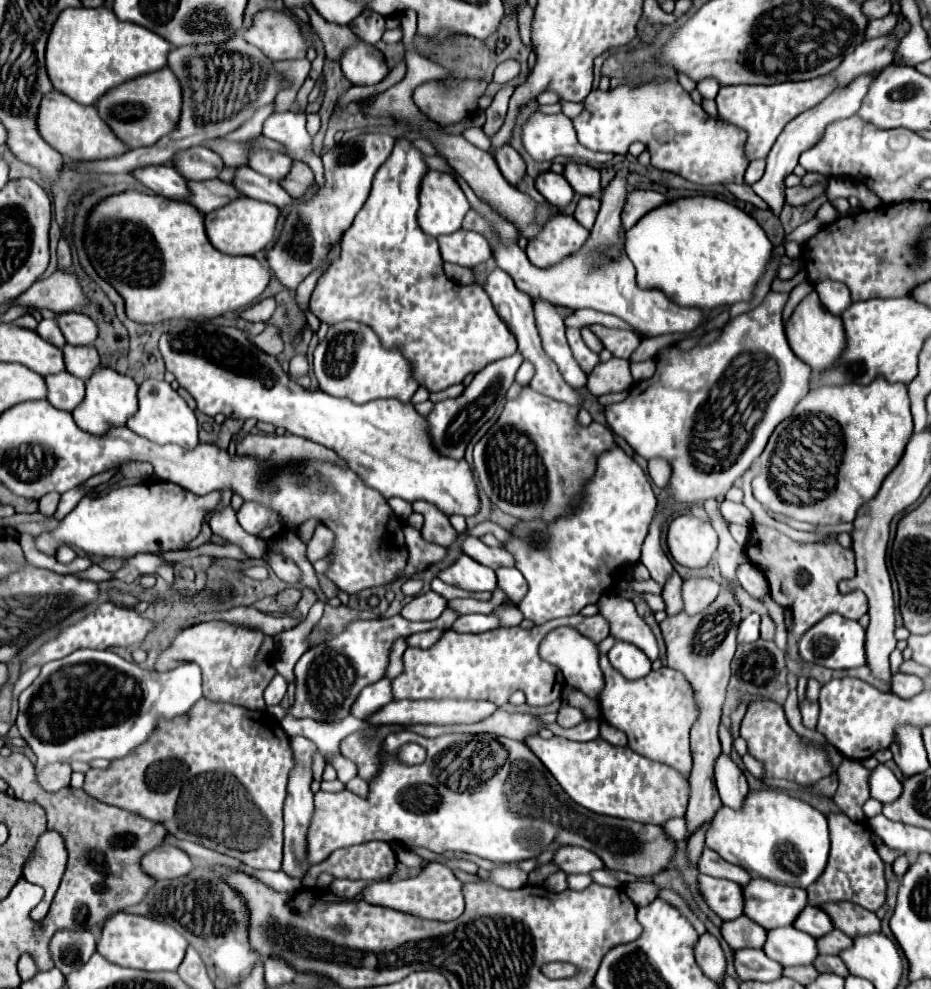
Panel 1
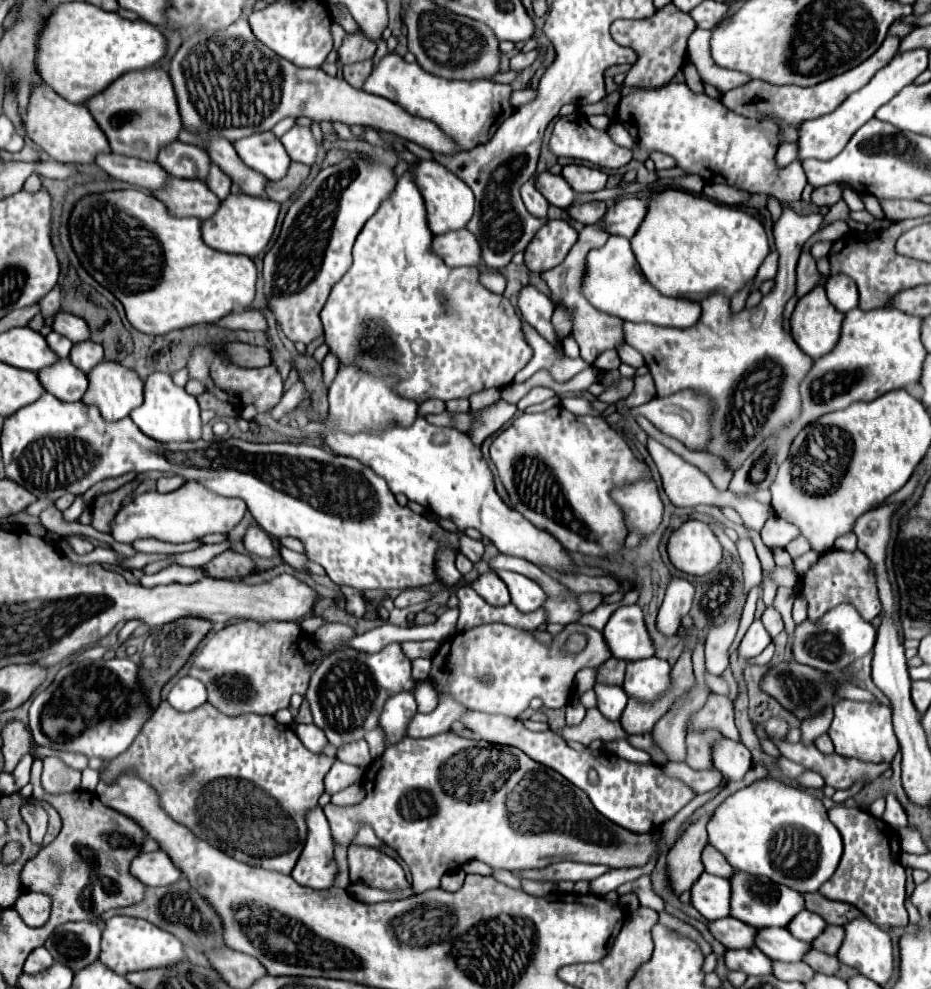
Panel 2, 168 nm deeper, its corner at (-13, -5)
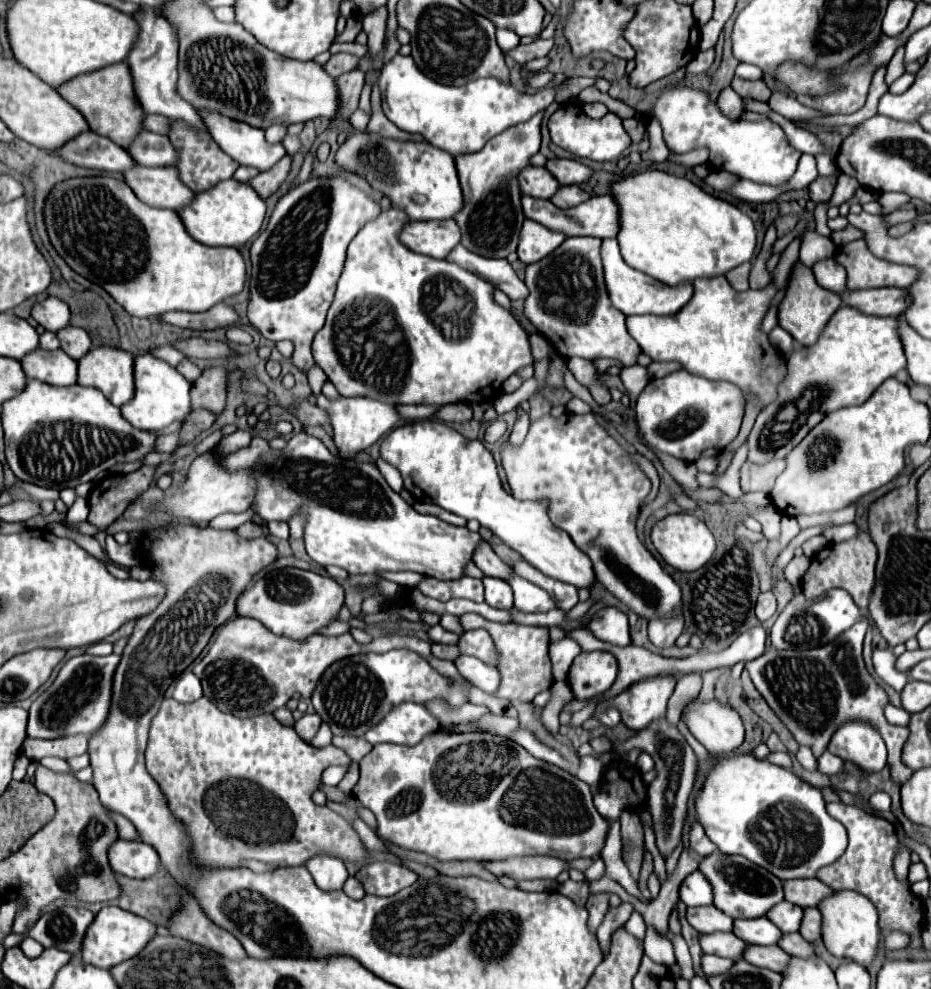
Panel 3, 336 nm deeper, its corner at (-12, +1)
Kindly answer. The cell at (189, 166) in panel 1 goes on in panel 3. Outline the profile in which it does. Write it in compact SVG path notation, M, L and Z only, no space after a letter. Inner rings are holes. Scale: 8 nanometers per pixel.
M140 132L126 148L140 166L174 166L178 160L168 136L154 132Z

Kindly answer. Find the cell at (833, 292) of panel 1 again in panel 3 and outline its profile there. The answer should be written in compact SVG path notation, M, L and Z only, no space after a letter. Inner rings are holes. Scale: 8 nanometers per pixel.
M824 258L824 260L818 260L814 266L812 266L812 272L816 276L816 282L822 286L822 288L828 288L836 294L844 292L846 290L846 270L842 264L838 264L834 258Z

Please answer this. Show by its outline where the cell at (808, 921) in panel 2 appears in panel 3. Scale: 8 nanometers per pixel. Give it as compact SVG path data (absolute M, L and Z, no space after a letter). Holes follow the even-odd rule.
M786 900L776 904L766 918L776 924L784 934L786 932L798 932L800 930L800 920L802 920L802 908L796 904L788 904Z

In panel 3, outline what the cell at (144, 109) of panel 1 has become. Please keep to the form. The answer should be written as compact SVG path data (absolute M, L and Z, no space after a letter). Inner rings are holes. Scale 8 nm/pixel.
M112 64L112 68L100 68L100 72L88 72L84 76L76 76L76 80L68 80L66 84L60 84L56 92L68 100L76 110L82 112L82 116L88 120L90 130L94 130L100 136L110 138L118 146L126 148L134 136L142 130L142 108L136 100L130 70L126 64Z

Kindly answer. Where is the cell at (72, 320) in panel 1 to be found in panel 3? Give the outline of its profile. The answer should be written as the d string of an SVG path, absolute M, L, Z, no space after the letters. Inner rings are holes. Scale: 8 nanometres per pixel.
M48 296L42 302L36 302L32 306L30 314L32 314L32 318L40 326L44 326L50 332L60 330L60 328L68 326L68 322L70 322L70 310L68 310L68 306L62 300L54 298L54 296Z

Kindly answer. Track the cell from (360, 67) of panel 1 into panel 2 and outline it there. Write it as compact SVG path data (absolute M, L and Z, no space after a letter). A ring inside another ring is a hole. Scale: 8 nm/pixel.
M387 54L369 74L363 90L405 106L409 114L421 114L431 122L437 122L451 138L457 138L461 146L475 148L493 138L497 126L509 118L513 106L509 104L511 86L495 84L491 80L445 80L425 72L419 64L405 62L399 54Z

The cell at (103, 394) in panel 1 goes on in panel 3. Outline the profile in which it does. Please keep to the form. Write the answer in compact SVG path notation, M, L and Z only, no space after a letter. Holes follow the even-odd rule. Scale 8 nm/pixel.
M98 346L78 360L78 384L94 386L102 390L102 394L114 406L122 406L126 404L126 400L132 400L134 396L134 372L132 370L134 370L134 356L130 356L130 352L124 352L120 348Z

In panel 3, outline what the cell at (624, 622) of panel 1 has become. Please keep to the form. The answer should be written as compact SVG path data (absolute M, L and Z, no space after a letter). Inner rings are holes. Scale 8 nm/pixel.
M600 608L598 612L594 612L592 620L584 628L590 630L598 640L604 640L616 646L630 644L628 618L618 608Z

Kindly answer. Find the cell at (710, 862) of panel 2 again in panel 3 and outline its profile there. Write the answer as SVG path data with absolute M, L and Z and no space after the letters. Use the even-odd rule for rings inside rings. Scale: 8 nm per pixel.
M694 822L692 828L690 828L690 850L698 858L704 858L704 856L708 856L708 852L716 850L716 846L710 842L710 838L706 836L704 828L698 822Z

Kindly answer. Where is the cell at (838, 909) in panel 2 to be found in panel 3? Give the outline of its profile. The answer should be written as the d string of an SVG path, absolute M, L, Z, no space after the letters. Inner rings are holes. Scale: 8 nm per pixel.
M798 878L798 880L784 880L784 900L796 906L818 906L818 902L832 894L832 888L822 884L818 878Z

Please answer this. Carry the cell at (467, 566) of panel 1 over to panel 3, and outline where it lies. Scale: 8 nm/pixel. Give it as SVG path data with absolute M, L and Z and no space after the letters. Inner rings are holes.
M484 578L484 602L492 608L500 608L500 610L510 610L512 608L512 588L508 582L504 580L496 580L496 578Z

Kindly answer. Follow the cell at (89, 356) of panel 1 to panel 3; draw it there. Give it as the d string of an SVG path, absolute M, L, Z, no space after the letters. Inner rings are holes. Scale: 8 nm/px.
M66 326L66 328L58 330L56 336L58 336L58 340L60 340L60 348L62 348L70 358L74 358L74 360L82 358L82 356L90 350L90 346L92 346L90 336L88 336L82 328Z

